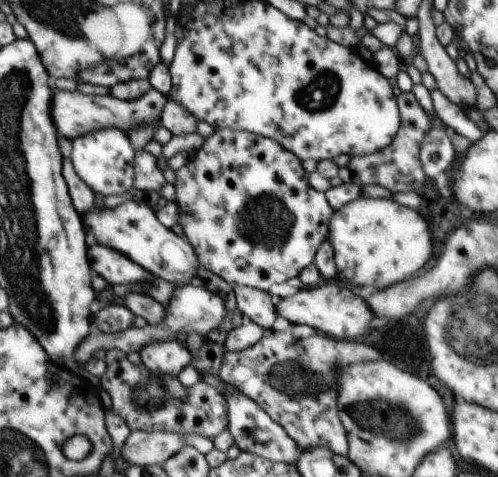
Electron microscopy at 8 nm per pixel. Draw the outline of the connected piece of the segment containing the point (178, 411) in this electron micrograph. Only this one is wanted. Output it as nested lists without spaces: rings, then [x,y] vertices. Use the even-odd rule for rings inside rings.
[[[117,349],[105,351],[105,372],[99,377],[99,388],[109,395],[112,411],[131,431],[165,431],[193,433],[208,439],[218,435],[227,424],[225,399],[215,387],[199,380],[189,387],[179,383],[175,375],[157,378],[143,364],[133,365],[126,353]]]

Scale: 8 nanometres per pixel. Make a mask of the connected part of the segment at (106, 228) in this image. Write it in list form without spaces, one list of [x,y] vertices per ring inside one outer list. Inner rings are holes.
[[[125,201],[113,209],[93,205],[82,217],[92,242],[120,251],[137,266],[144,267],[149,274],[172,283],[173,287],[175,283],[188,281],[199,266],[192,245],[161,225],[155,219],[155,209],[143,203]]]

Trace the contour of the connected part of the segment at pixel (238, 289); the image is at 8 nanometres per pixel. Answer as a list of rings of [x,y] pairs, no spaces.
[[[236,286],[233,289],[241,314],[249,316],[264,331],[275,328],[279,319],[274,307],[274,298],[268,292],[244,286]]]

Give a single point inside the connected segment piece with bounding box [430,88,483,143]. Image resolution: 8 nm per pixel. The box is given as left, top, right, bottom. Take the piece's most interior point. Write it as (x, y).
(448, 114)

